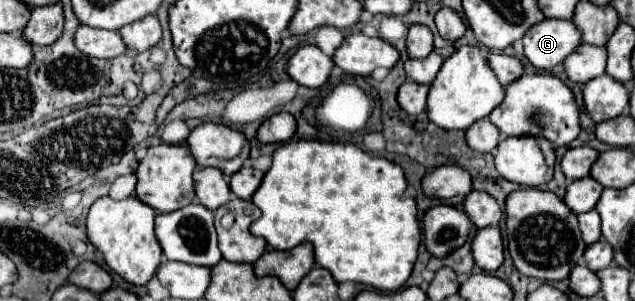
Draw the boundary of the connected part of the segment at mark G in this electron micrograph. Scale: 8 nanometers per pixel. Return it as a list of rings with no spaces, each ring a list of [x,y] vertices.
[[[545,19],[525,33],[525,57],[537,69],[551,69],[563,63],[565,57],[575,51],[575,47],[581,43],[579,37],[581,35],[573,21]]]

